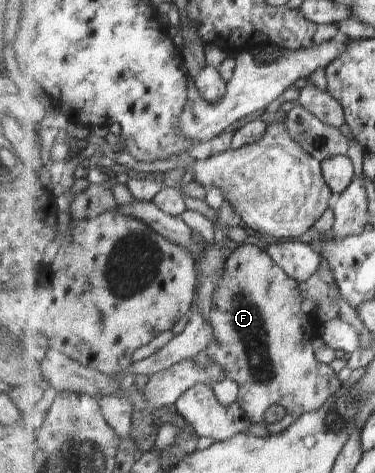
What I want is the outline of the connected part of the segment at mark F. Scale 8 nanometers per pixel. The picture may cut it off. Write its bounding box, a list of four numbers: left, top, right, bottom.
[206,244,343,435]

